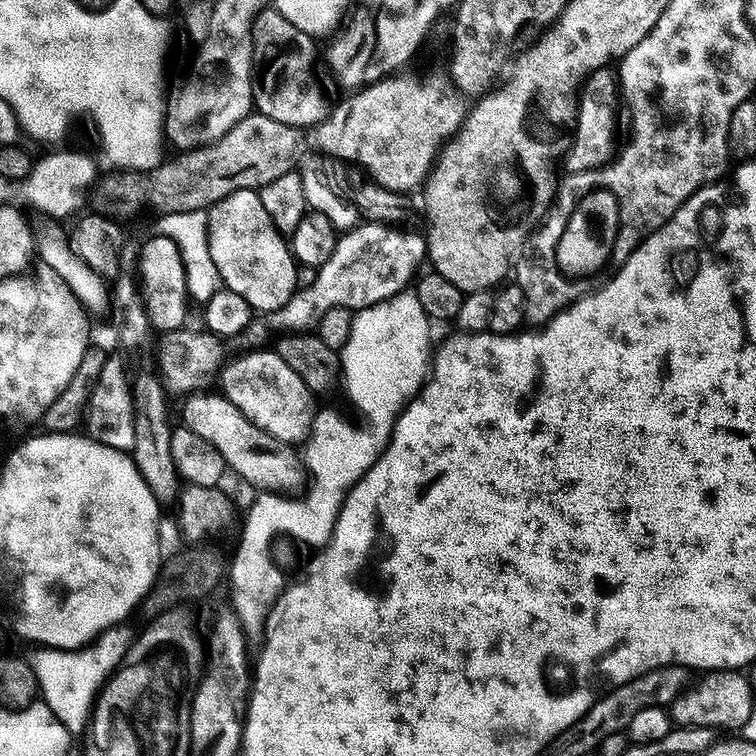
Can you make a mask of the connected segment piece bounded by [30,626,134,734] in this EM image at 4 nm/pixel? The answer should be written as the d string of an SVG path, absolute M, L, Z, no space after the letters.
M107 628L83 648L69 650L44 646L30 656L39 695L58 718L58 722L66 726L68 733L83 733L89 727L94 701L100 689L107 684L109 676L125 663L124 656L134 638L132 634L126 634L123 628Z

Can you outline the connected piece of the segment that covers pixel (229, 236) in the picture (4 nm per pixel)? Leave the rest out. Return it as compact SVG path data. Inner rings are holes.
M238 190L207 209L210 258L218 266L223 287L242 294L257 313L279 313L280 308L296 291L297 263L289 241L270 222L266 206L256 190Z

